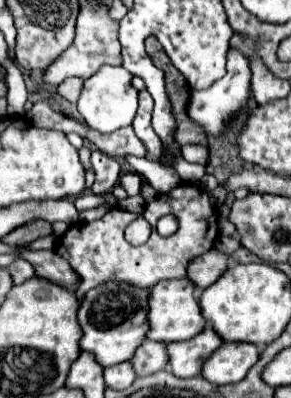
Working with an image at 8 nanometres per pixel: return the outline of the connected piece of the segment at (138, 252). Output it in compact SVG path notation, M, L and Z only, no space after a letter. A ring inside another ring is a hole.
M182 182L176 188L172 188L168 194L160 194L156 196L152 202L148 202L142 210L142 214L136 212L128 212L122 208L114 208L110 212L106 212L100 220L88 222L88 224L74 224L58 242L56 252L60 256L64 256L70 266L82 276L80 286L76 288L76 296L82 300L84 294L106 282L106 280L122 280L140 288L152 288L154 284L158 284L160 280L166 278L186 278L186 268L188 264L208 252L218 236L218 219L219 214L215 211L215 207L210 204L210 198L207 192L196 188L194 184ZM172 214L178 220L178 230L170 236L170 238L162 238L156 232L156 222L166 216ZM138 216L146 218L152 226L152 234L148 238L146 244L142 246L130 246L124 238L124 228L134 222Z

